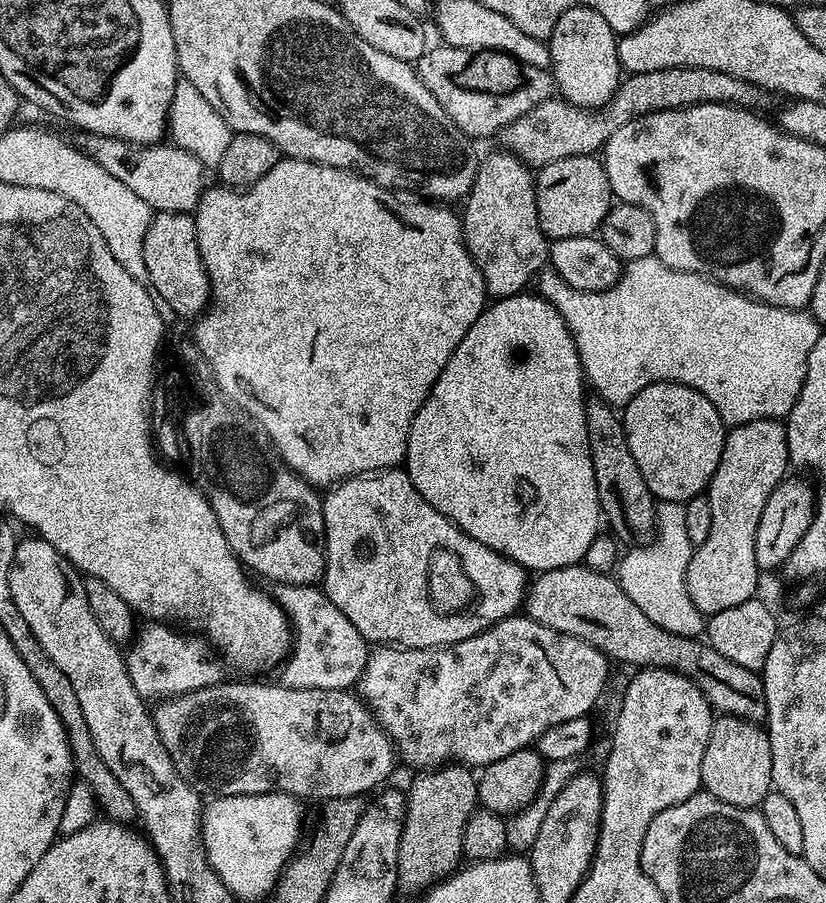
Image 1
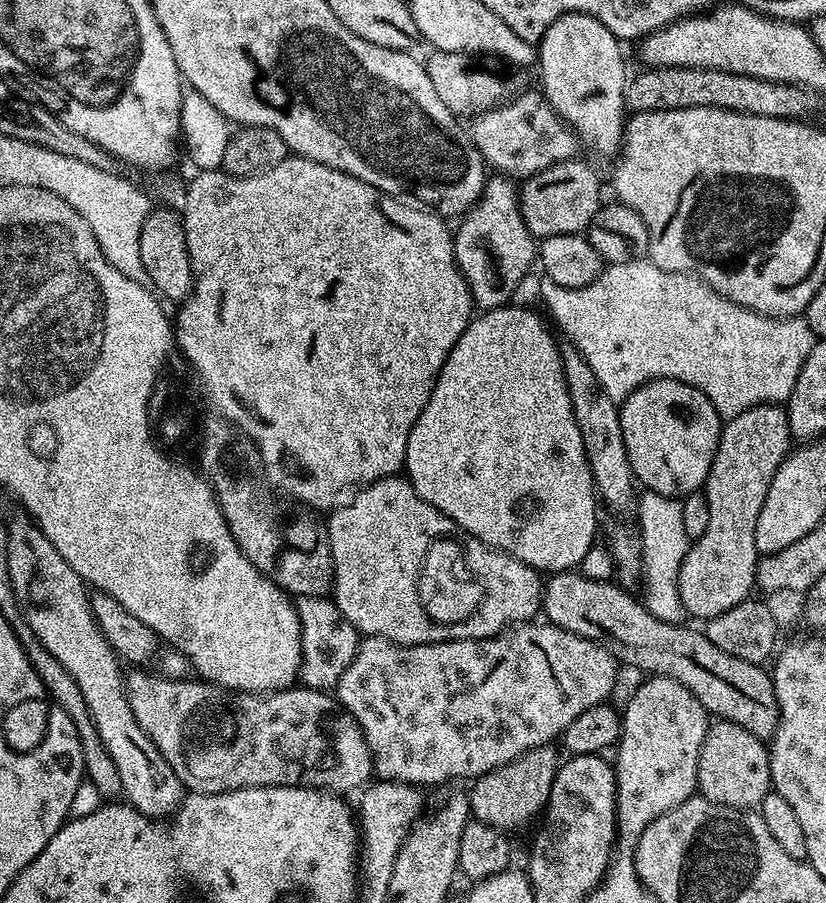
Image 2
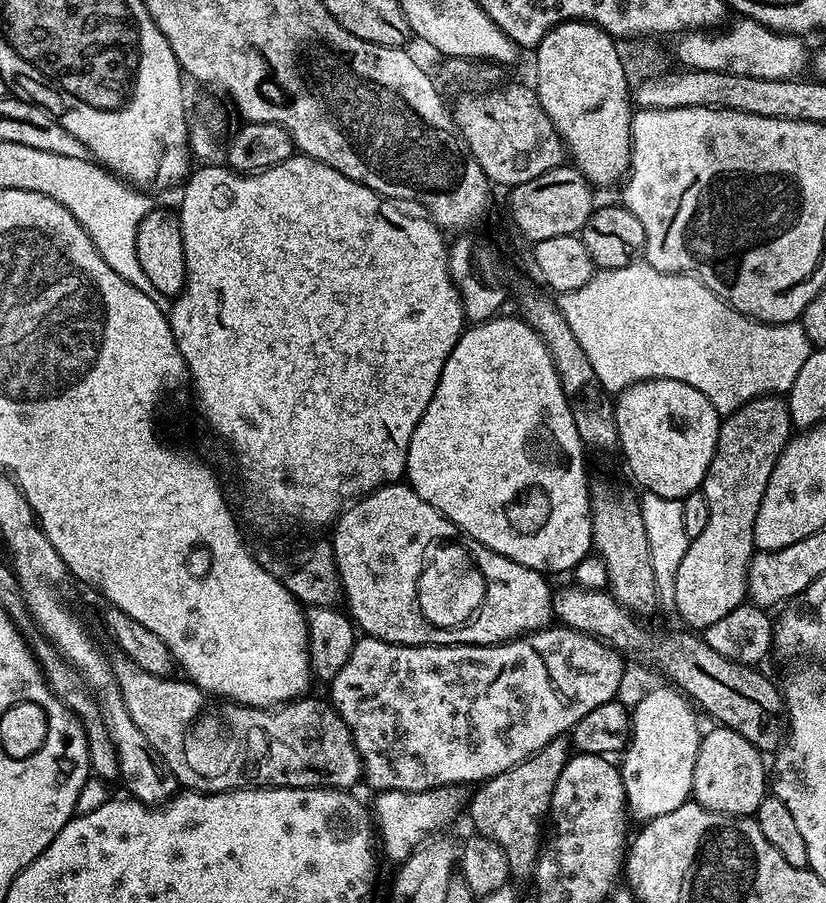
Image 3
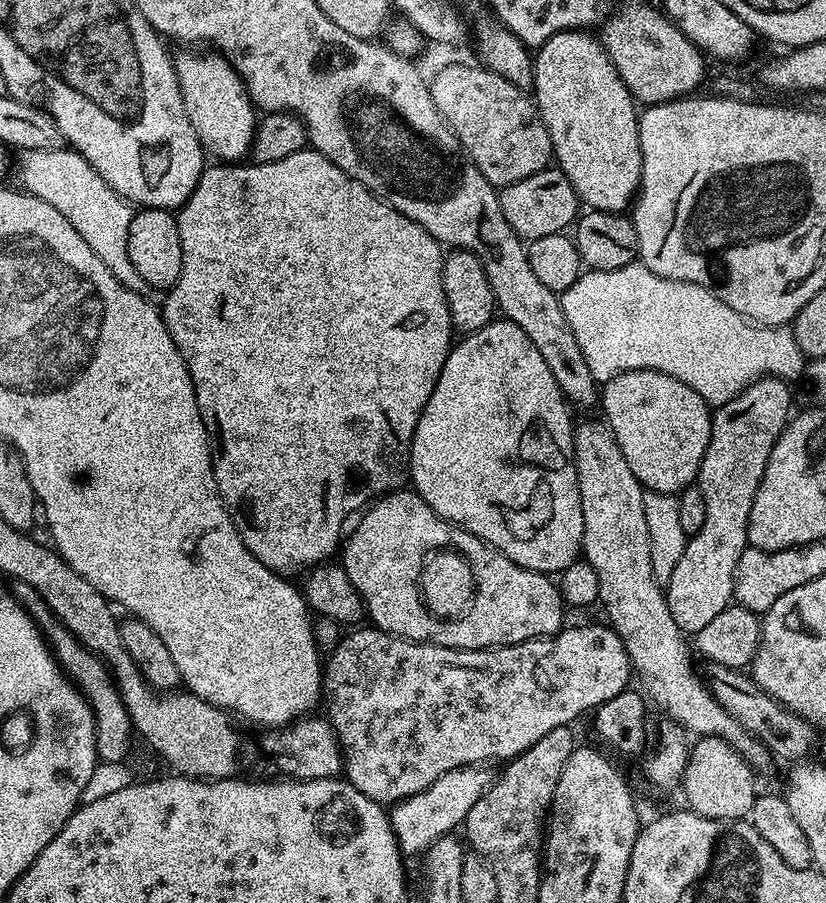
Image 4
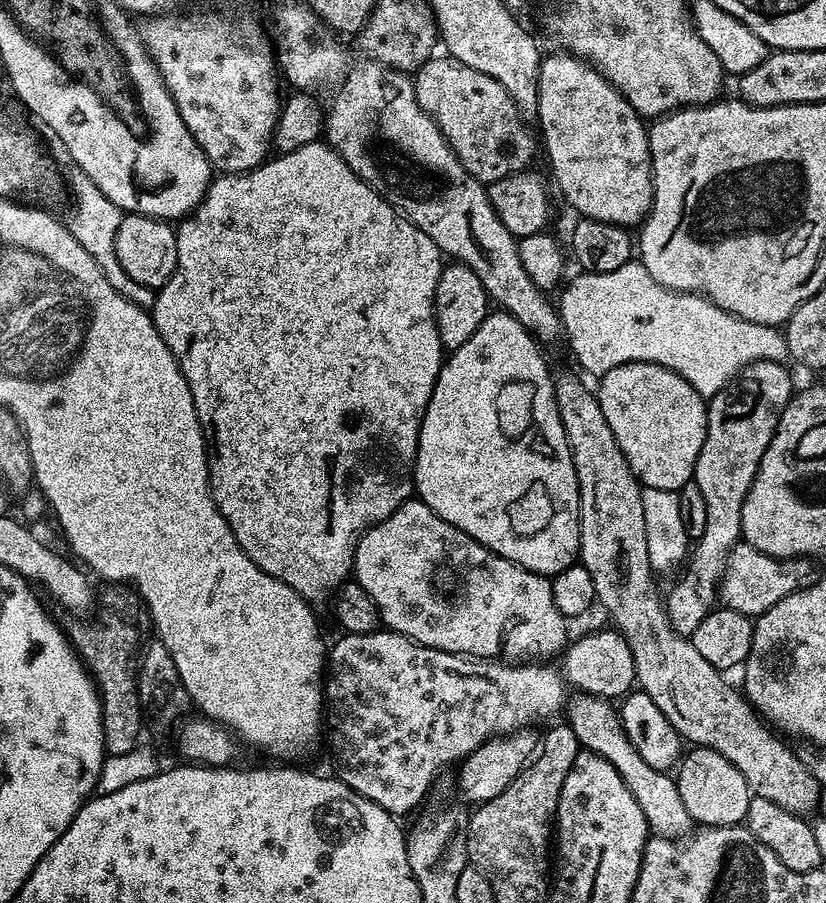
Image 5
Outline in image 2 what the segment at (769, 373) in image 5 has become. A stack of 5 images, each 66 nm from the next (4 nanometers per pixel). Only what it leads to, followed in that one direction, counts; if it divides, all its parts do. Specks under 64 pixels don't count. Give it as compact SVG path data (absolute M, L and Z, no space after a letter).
M759 404L750 410L742 410L742 414L738 414L721 427L718 450L714 454L714 462L710 462L708 477L704 480L702 489L710 506L710 522L706 525L702 538L695 540L689 547L682 562L682 570L678 574L678 594L689 617L693 616L701 622L713 620L718 618L718 614L726 614L730 606L738 606L753 595L758 559L758 514L762 514L766 490L770 490L770 482L774 482L774 474L788 457L793 444L794 437L788 425L788 413L778 404Z

